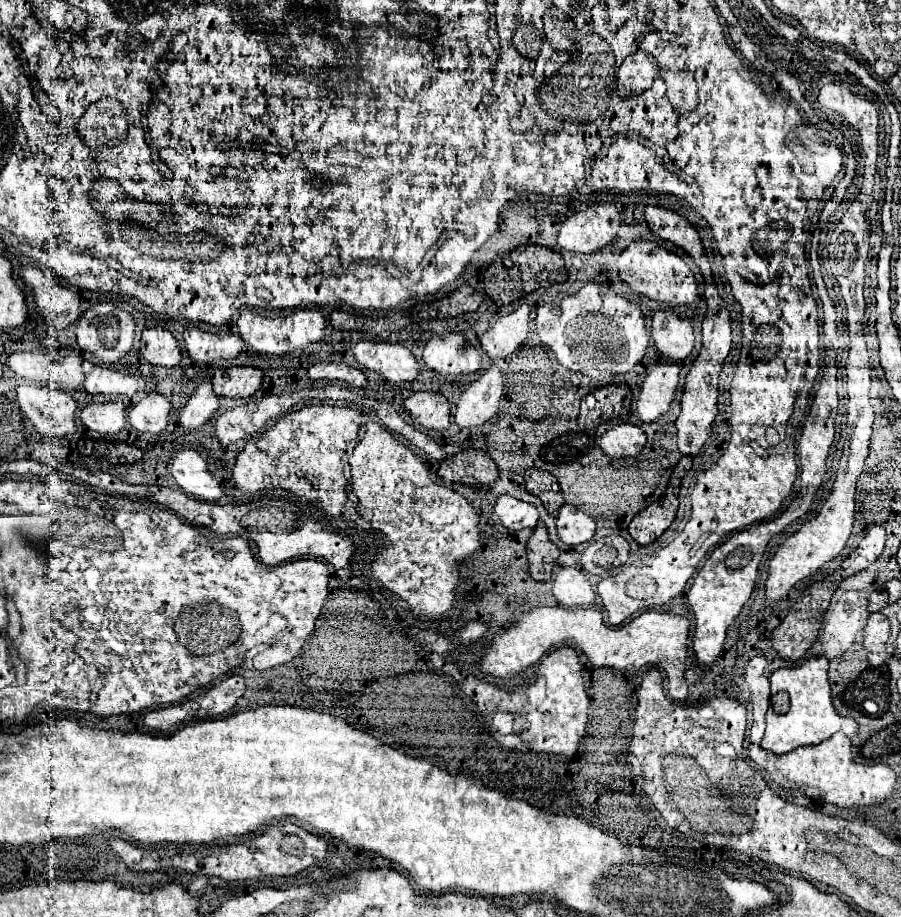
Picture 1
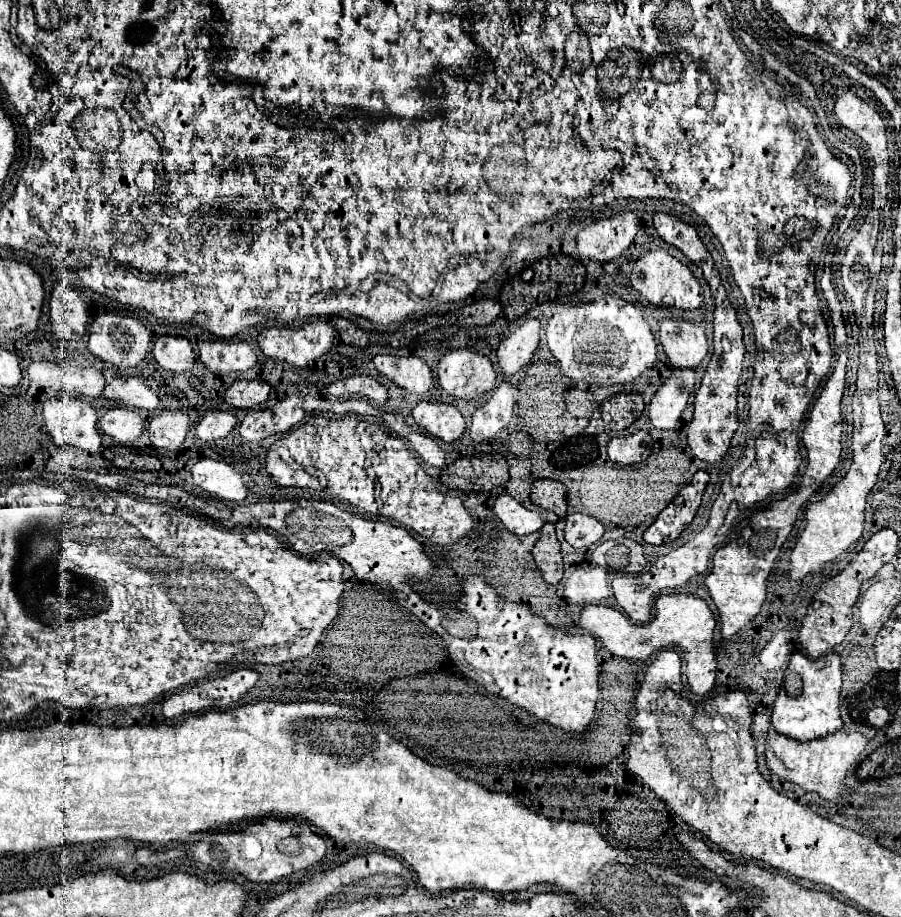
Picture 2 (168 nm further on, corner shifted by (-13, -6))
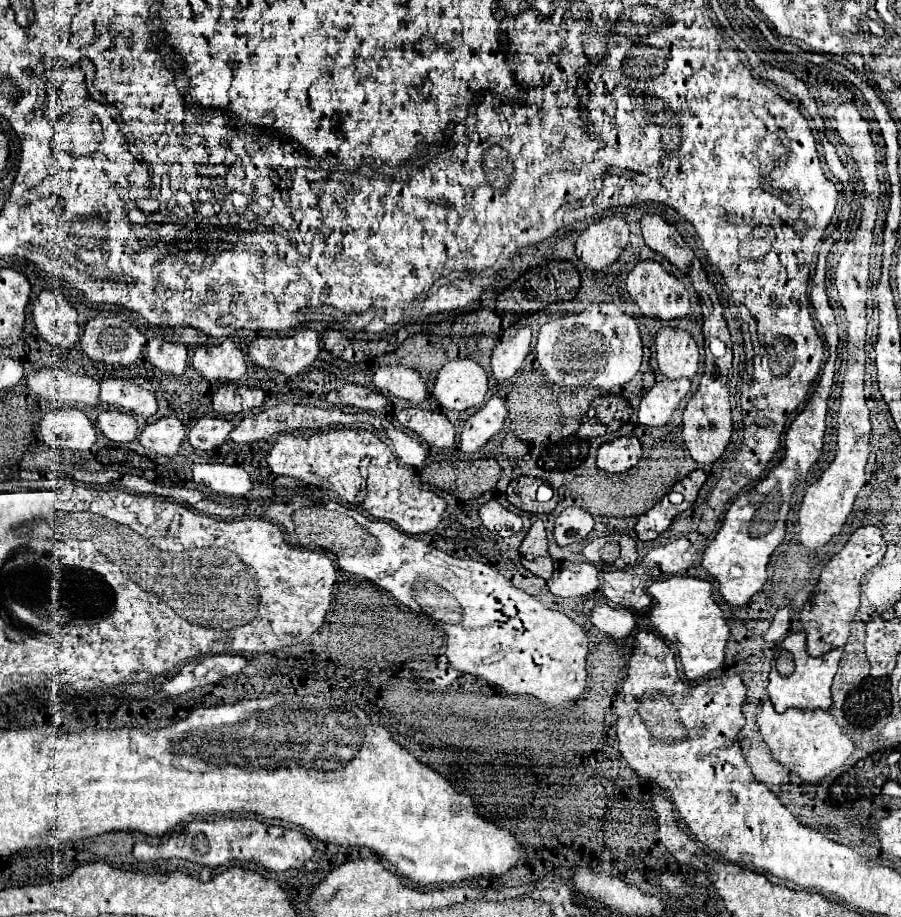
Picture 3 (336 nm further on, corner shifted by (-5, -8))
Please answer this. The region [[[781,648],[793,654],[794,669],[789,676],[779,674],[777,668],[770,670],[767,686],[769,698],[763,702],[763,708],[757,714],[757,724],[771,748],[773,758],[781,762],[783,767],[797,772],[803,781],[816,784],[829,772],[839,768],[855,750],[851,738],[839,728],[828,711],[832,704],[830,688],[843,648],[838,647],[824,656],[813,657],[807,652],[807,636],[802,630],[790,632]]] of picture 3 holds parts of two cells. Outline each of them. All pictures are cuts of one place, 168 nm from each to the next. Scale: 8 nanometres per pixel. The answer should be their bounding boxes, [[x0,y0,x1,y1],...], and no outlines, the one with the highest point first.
[[768,630,843,713],[757,698,855,784]]

